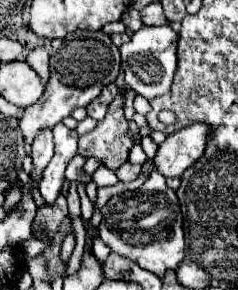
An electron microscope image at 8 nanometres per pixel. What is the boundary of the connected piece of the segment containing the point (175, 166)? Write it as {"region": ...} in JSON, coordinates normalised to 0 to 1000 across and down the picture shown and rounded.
{"region":[[[803,428],[702,469],[702,483],[660,510],[643,545],[651,579],[685,607],[761,607],[845,531],[861,524],[887,441],[845,428]]]}

